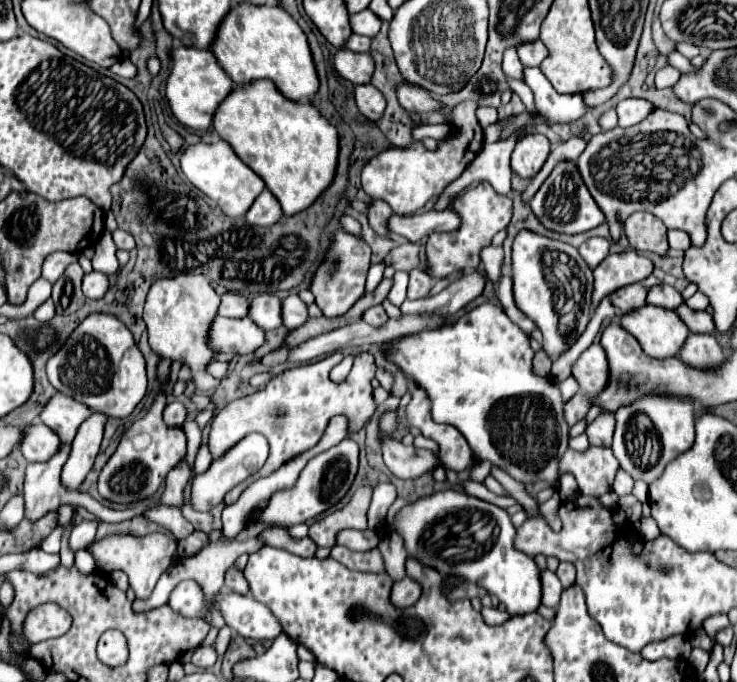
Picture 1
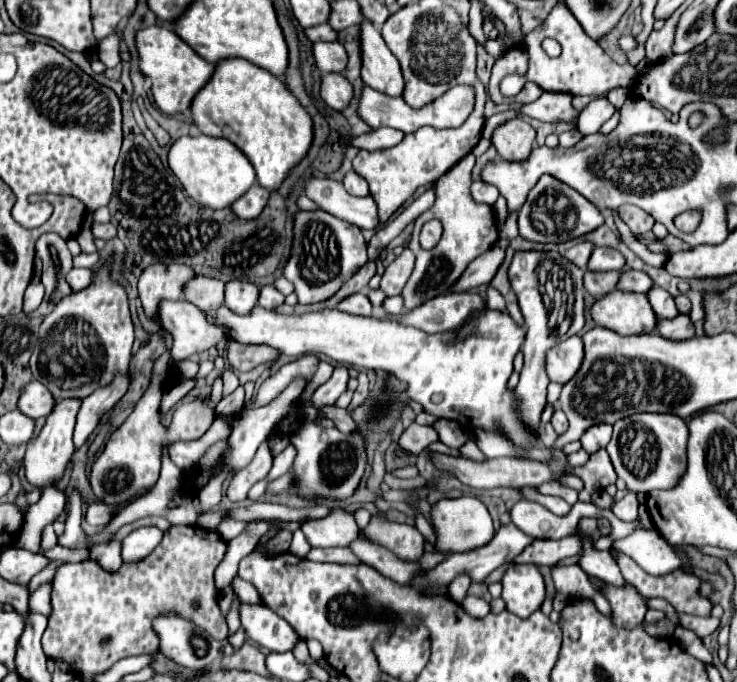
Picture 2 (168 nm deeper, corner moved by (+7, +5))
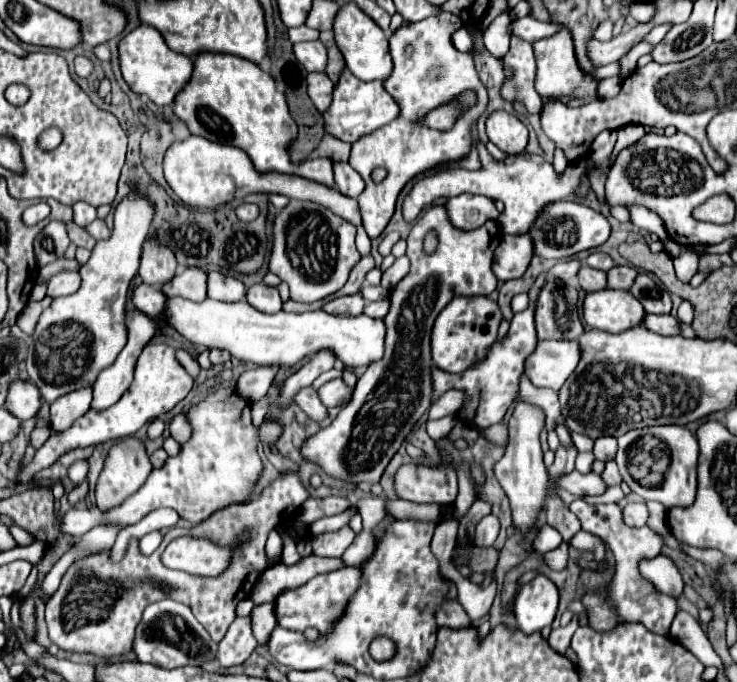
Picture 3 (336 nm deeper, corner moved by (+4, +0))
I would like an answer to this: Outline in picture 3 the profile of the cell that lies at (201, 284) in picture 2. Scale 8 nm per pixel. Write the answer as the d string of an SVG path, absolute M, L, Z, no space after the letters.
M187 267L161 287L167 297L185 297L191 301L203 301L207 297L207 273L197 267Z

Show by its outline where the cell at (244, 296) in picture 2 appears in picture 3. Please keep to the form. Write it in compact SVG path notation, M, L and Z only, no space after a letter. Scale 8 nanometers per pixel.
M217 271L207 273L207 297L209 299L233 303L233 301L245 299L245 291L247 291L245 285L235 277L227 277Z

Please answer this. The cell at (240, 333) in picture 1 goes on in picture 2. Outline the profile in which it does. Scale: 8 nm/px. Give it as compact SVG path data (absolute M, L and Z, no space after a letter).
M186 300L162 302L160 322L164 330L174 336L170 354L176 362L188 358L190 354L216 348L220 342L224 342L224 330L220 330L220 326L212 326L200 308Z

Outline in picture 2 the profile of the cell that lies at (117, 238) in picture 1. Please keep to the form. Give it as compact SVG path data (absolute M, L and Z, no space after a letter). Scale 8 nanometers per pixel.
M94 224L92 226L92 232L96 238L102 238L102 240L112 240L116 236L116 226L114 224Z

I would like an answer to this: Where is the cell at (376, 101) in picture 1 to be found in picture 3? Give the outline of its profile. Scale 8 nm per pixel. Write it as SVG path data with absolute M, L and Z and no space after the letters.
M309 73L307 75L307 95L311 97L317 111L323 113L331 105L333 81L325 73Z

